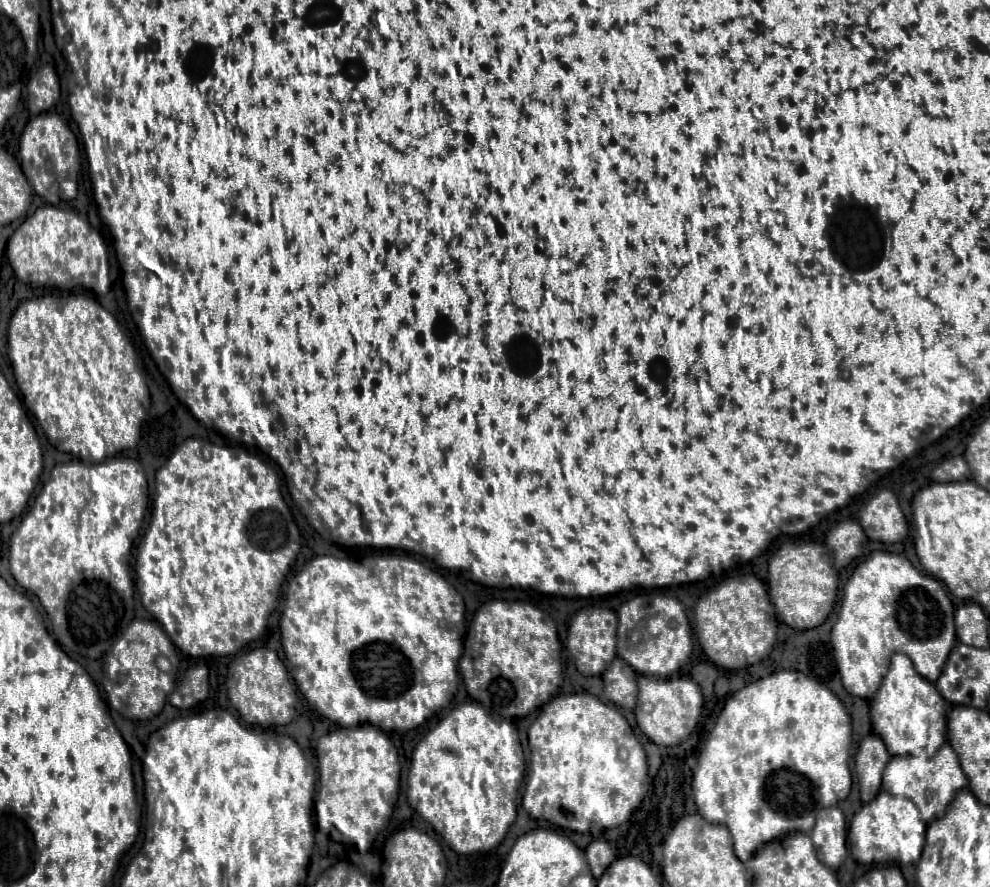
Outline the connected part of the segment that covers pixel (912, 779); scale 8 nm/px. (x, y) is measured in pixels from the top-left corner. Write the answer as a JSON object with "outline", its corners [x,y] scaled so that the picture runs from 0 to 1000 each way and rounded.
{"outline":[[[953,839],[948,843],[948,848],[944,850],[944,855],[924,855],[924,852],[902,852],[893,868],[890,891],[902,895],[902,897],[910,897],[910,900],[918,900],[920,904],[924,904],[926,913],[930,915],[930,924],[942,927],[942,922],[951,922],[951,918],[955,915],[955,909],[965,900],[965,895],[969,891],[973,891],[979,884],[979,879],[975,877],[967,850],[959,839]]]}

